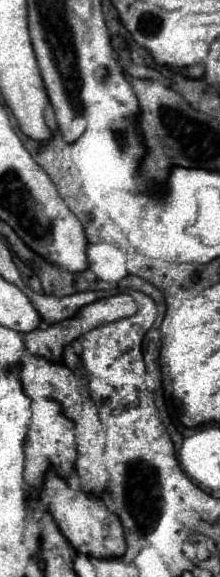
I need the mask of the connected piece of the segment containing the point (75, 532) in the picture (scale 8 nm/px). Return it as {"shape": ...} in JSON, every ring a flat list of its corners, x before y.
{"shape":[[48,471,44,479,44,497,46,497,44,501,48,513,52,515,54,523,68,539,72,549,76,549,76,553,82,553,86,557,96,557,96,559,116,559,126,553,126,541,124,541,120,519,106,509,102,499,94,495,86,495,82,491,72,491,68,483,60,479,54,471]]}

